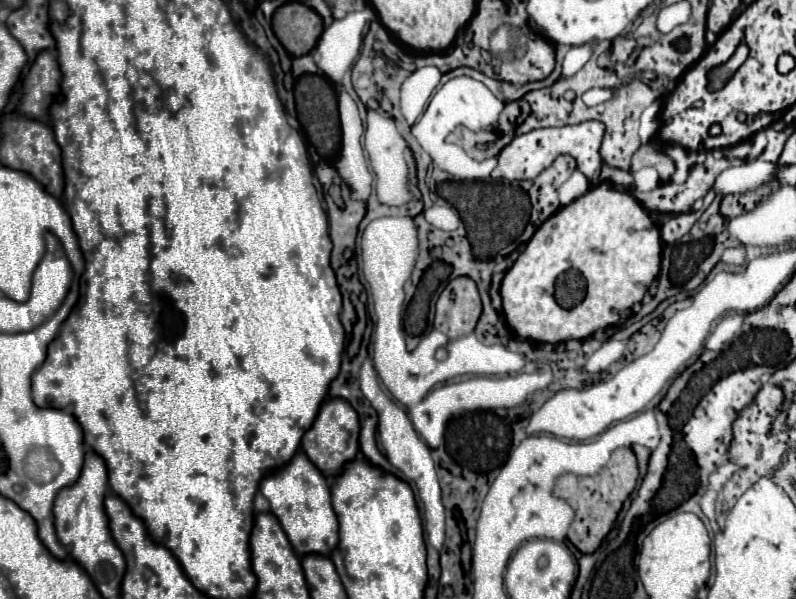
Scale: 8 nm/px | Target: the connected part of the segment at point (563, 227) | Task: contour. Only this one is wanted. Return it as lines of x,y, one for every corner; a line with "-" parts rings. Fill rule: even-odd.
604,182
590,188
572,204
560,208
548,222
544,222
520,252
512,268
502,280
502,312
508,326
520,336
536,342
558,344
566,340
582,340
596,330
618,322
618,312
632,308
642,300
650,282
660,270
662,250
660,230
650,220
640,202
624,190

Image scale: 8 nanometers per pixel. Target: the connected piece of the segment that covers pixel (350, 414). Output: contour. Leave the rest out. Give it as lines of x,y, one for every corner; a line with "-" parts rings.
326,398
312,426
302,436
300,448
324,474
332,476
332,474
338,474
346,462
354,460
358,452
358,430
360,426
358,426
356,410
352,410
352,406
342,398

